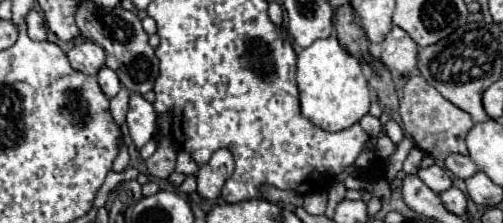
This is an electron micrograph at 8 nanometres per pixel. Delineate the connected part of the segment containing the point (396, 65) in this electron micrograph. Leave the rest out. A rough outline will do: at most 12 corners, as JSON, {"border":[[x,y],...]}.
{"border":[[398,26],[382,42],[386,70],[408,76],[418,44]]}

